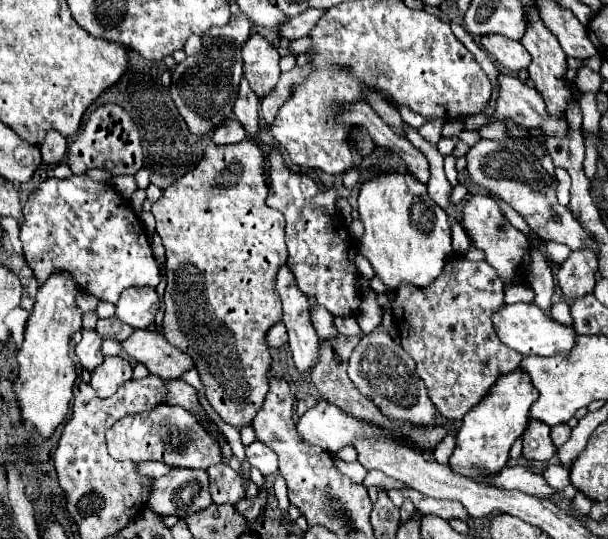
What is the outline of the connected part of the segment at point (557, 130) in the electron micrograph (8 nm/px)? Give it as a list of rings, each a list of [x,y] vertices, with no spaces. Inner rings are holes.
[[[500,74],[500,94],[498,94],[498,108],[494,112],[492,118],[486,118],[482,114],[477,114],[470,117],[465,125],[464,130],[478,131],[480,126],[489,124],[492,120],[514,120],[516,124],[522,124],[524,128],[540,128],[544,130],[546,136],[566,136],[566,130],[568,130],[568,124],[566,124],[566,118],[550,118],[546,114],[546,106],[544,106],[544,100],[542,96],[538,94],[536,88],[530,88],[526,86],[524,82],[520,82],[518,78],[514,76],[506,76],[506,74]]]

